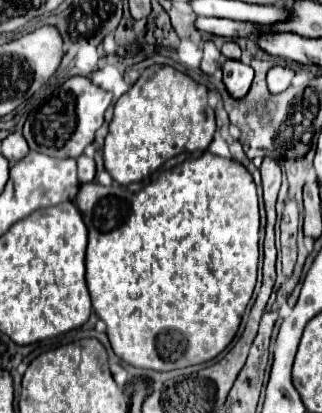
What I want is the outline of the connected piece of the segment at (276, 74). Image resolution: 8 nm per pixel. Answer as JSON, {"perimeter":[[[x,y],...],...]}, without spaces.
{"perimeter":[[[272,67],[268,71],[268,89],[270,93],[282,93],[290,87],[290,81],[294,77],[294,71],[290,67]]]}

